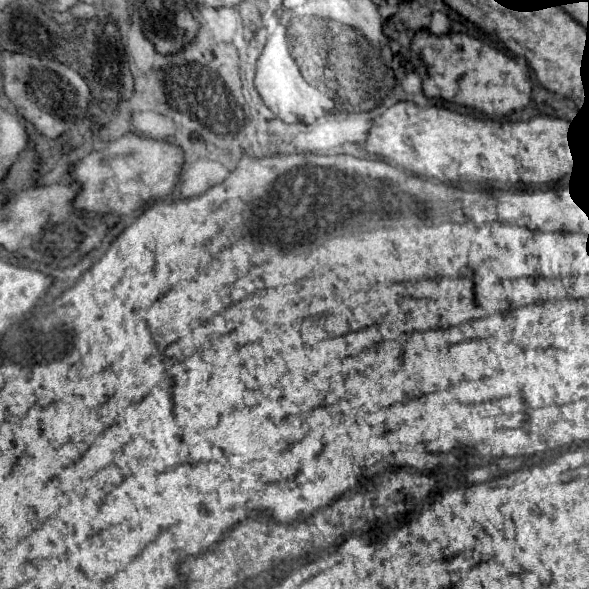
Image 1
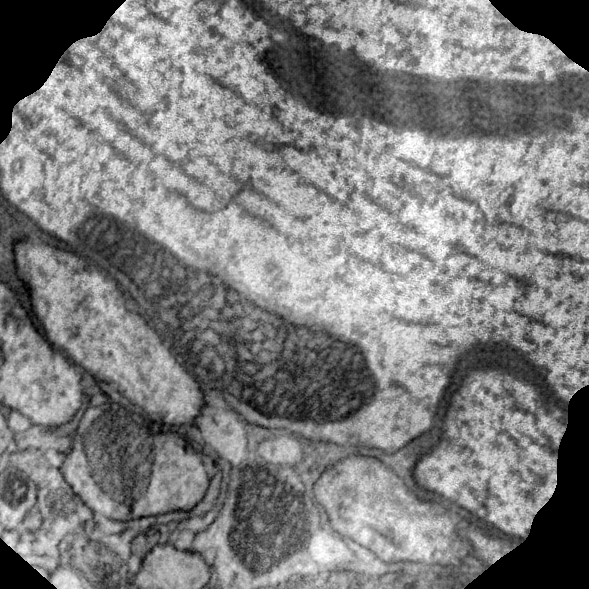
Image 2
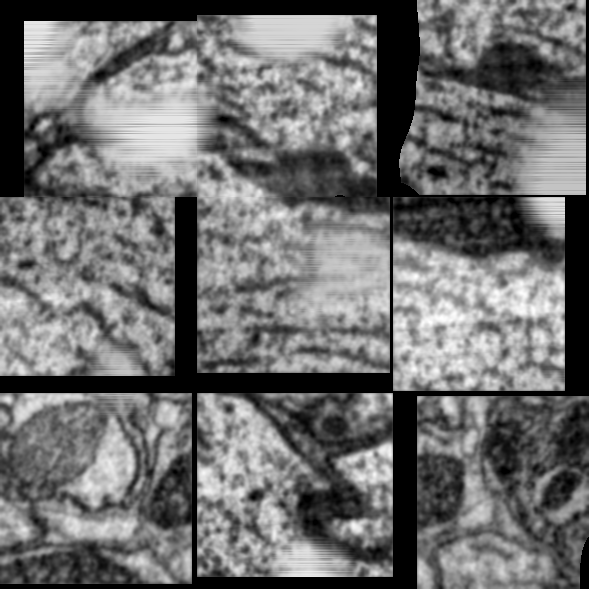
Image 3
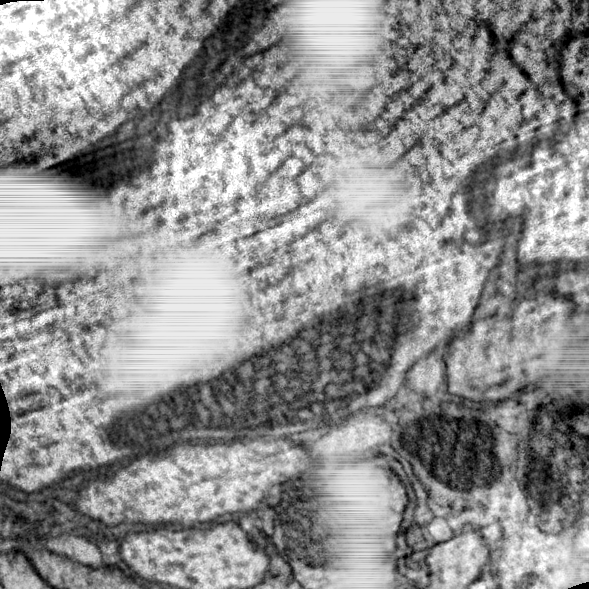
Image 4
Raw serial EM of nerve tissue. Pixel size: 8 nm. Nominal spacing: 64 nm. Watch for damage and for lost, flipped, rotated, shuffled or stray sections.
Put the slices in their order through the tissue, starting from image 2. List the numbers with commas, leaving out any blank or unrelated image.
2, 4, 3, 1

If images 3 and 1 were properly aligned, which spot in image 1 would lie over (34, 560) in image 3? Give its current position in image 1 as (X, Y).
(352, 172)

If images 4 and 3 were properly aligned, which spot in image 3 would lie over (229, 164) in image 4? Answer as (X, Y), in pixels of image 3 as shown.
(250, 60)

